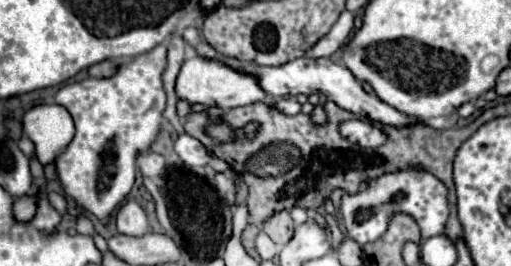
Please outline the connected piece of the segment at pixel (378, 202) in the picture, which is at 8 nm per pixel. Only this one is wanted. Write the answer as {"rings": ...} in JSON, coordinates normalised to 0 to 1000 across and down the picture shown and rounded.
{"rings":[[[800,628],[800,635],[773,643],[773,650],[750,650],[718,680],[718,695],[706,703],[699,726],[671,726],[659,823],[675,846],[691,906],[699,906],[703,921],[714,921],[722,906],[742,898],[757,868],[761,823],[773,801],[793,801],[793,808],[812,816],[812,831],[824,853],[828,898],[863,883],[875,838],[875,816],[879,816],[871,695],[824,628]]]}

